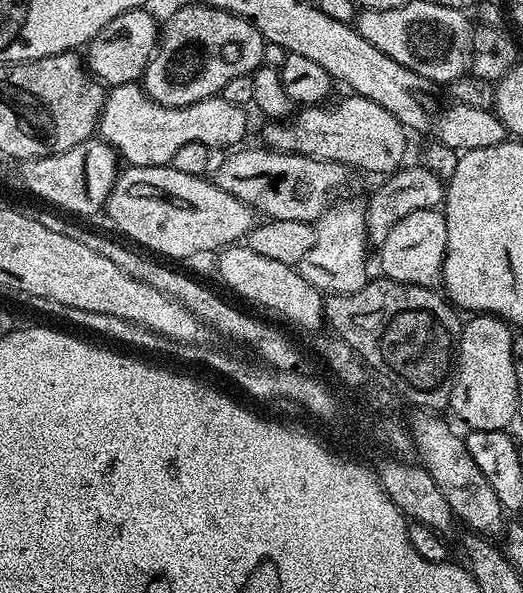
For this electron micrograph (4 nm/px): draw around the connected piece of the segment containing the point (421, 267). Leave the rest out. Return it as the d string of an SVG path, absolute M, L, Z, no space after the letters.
M441 209L408 212L408 216L401 218L380 244L379 250L382 251L378 254L378 262L382 265L381 273L400 284L437 287L442 281L447 244L446 215Z

